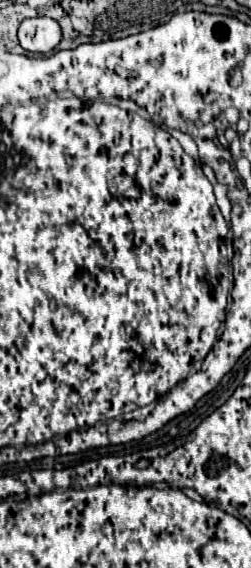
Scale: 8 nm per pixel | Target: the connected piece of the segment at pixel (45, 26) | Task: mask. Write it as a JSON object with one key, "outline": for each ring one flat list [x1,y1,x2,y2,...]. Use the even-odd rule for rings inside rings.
{"outline":[[35,17,25,19,19,27,19,43,31,53,49,53,61,41,61,27,55,19]]}

